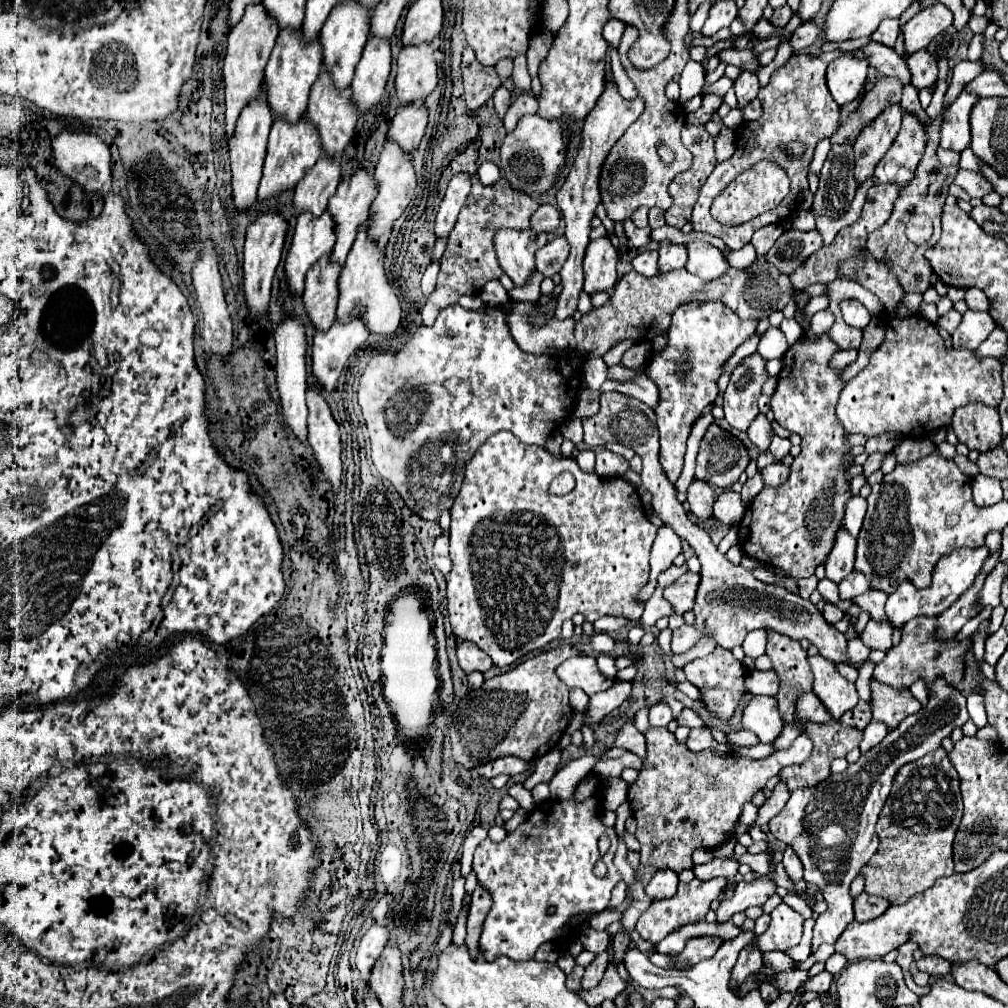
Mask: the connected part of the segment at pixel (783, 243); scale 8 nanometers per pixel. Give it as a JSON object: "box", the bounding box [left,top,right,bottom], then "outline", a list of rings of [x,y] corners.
{"box":[766,229,822,275],"outline":[[[788,229],[778,237],[774,247],[766,253],[766,263],[774,265],[784,275],[790,275],[794,269],[800,267],[800,263],[806,257],[810,257],[820,247],[822,247],[822,237],[818,231],[804,233]]]}

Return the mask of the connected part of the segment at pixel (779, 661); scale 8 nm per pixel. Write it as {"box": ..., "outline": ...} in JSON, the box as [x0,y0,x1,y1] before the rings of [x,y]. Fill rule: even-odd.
{"box":[768,631,814,725],"outline":[[[768,631],[768,651],[772,659],[772,669],[780,679],[778,689],[778,711],[786,725],[796,725],[796,701],[800,695],[812,691],[814,675],[808,665],[808,655],[800,641],[794,641],[776,631]]]}

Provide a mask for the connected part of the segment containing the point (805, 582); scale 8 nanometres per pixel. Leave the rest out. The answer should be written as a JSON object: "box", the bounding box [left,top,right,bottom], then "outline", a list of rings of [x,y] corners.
{"box":[798,575,818,599],"outline":[[[812,575],[812,577],[800,579],[800,581],[798,581],[798,585],[800,585],[800,591],[798,591],[798,593],[800,593],[802,597],[806,597],[806,599],[808,599],[808,597],[810,597],[810,593],[816,589],[818,579],[816,579],[816,575]]]}

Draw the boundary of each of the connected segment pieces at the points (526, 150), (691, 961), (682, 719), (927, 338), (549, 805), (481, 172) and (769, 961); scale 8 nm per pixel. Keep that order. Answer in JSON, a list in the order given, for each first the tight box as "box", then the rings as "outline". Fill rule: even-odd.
[{"box":[502,115,566,197],"outline":[[[524,115],[518,121],[518,127],[506,135],[502,147],[502,173],[510,181],[510,185],[518,191],[536,197],[544,191],[550,191],[558,179],[560,169],[566,163],[566,145],[562,141],[562,127],[558,121],[548,121],[538,115]]]},{"box":[676,937,722,969],"outline":[[[696,937],[696,939],[690,939],[686,949],[682,953],[678,953],[678,963],[676,963],[676,969],[686,969],[686,967],[692,967],[696,965],[698,961],[702,959],[708,959],[710,955],[714,955],[714,951],[722,945],[722,941],[718,937]],[[708,943],[714,943],[714,945],[708,945]]]},{"box":[676,707,704,727],"outline":[[[684,707],[684,711],[680,713],[680,717],[676,719],[678,725],[688,725],[688,727],[704,727],[704,721],[688,707]]]},{"box":[836,247,1002,437],"outline":[[[868,247],[838,263],[842,279],[854,279],[872,291],[884,305],[886,337],[878,349],[872,351],[870,363],[854,377],[840,393],[836,415],[846,433],[860,433],[876,437],[884,433],[898,435],[932,435],[936,429],[950,425],[954,411],[968,403],[984,403],[998,407],[1002,399],[1002,367],[994,357],[976,357],[970,351],[946,349],[938,327],[922,315],[898,315],[898,303],[906,291],[898,277],[890,271],[886,259],[876,259]]]},{"box":[472,775,620,961],"outline":[[[588,775],[580,781],[578,791],[568,801],[548,799],[546,803],[538,805],[530,817],[514,831],[508,833],[508,837],[500,843],[492,843],[490,839],[484,839],[476,853],[472,869],[478,873],[478,883],[484,885],[494,899],[494,905],[484,921],[484,929],[480,935],[480,945],[486,953],[486,959],[496,959],[498,955],[506,955],[516,961],[526,961],[534,957],[534,951],[546,943],[546,941],[558,941],[558,931],[562,927],[568,927],[568,921],[572,915],[586,913],[586,911],[602,911],[610,903],[610,893],[616,883],[574,883],[578,881],[620,881],[620,873],[612,865],[612,857],[616,853],[616,831],[612,827],[604,827],[598,819],[602,809],[602,783],[598,775]],[[600,835],[608,835],[612,845],[608,853],[604,855],[604,863],[608,867],[606,877],[596,877],[592,873],[594,863],[598,861],[598,839]],[[556,905],[554,915],[548,915],[548,907]]]},{"box":[478,163,500,187],"outline":[[[482,163],[478,169],[478,177],[480,177],[482,185],[490,187],[492,183],[496,183],[500,179],[500,169],[494,163]]]},{"box":[764,951,796,973],"outline":[[[770,951],[764,953],[764,965],[768,969],[772,969],[774,973],[786,973],[796,969],[796,961],[790,959],[790,955],[786,955],[784,951]]]}]

